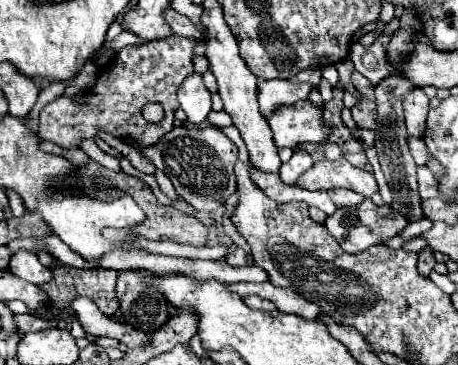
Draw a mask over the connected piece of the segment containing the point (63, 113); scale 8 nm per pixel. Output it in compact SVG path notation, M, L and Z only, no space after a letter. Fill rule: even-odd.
M171 35L167 39L157 39L157 41L149 41L149 43L143 43L143 45L121 49L115 55L115 59L111 61L111 65L101 71L95 87L85 93L83 101L75 101L73 97L61 95L41 111L39 137L59 145L61 149L79 149L81 141L85 141L85 139L95 141L101 133L107 133L107 135L111 135L115 139L133 139L133 141L137 141L141 145L157 143L165 133L169 133L173 129L173 113L179 107L177 89L185 81L185 77L189 77L193 73L195 45L197 45L197 41L193 41L189 37ZM147 103L161 103L163 105L165 117L159 123L149 123L149 121L143 119L141 107L147 105Z

